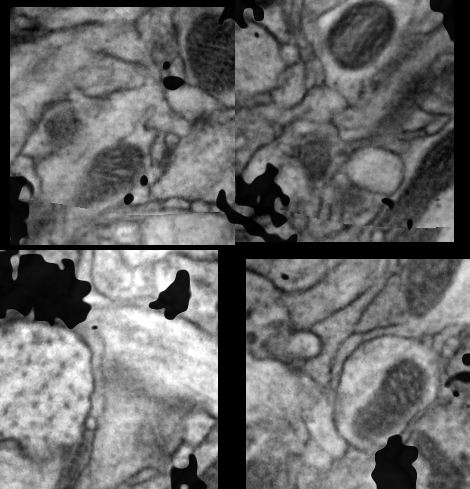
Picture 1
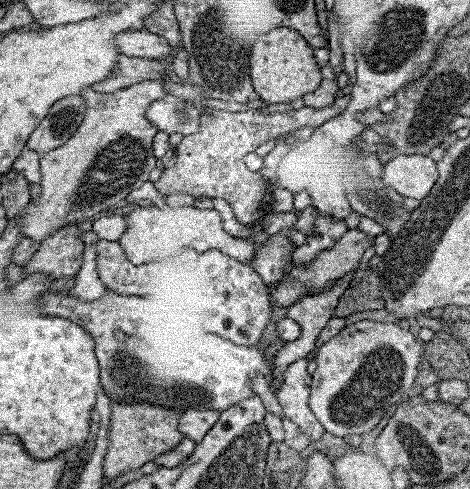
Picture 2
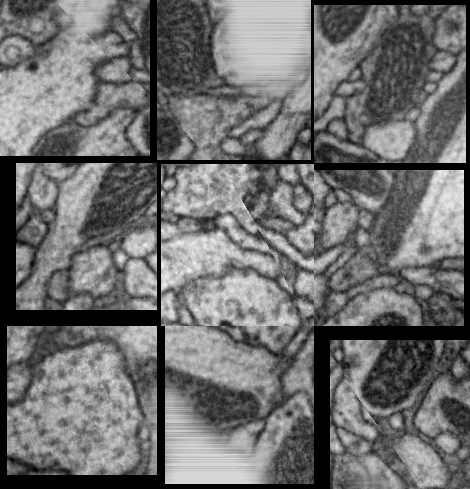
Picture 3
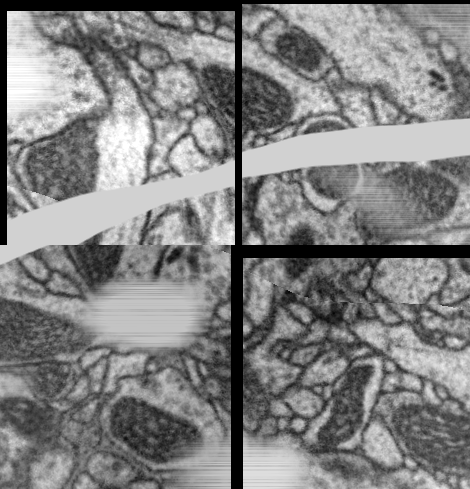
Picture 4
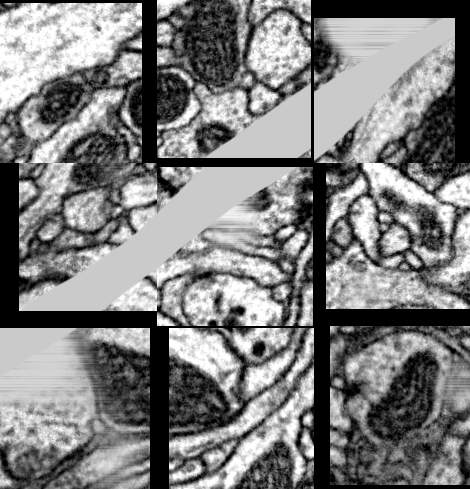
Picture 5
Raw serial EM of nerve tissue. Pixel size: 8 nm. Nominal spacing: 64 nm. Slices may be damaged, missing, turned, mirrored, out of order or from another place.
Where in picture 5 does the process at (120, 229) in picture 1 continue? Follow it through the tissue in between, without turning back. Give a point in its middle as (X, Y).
(139, 192)

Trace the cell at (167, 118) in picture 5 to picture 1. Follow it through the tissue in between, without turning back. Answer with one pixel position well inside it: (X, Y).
(173, 123)

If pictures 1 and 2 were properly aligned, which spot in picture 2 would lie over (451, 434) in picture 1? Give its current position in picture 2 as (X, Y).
(427, 419)

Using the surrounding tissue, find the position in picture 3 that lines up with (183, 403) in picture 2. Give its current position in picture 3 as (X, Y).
(228, 416)

